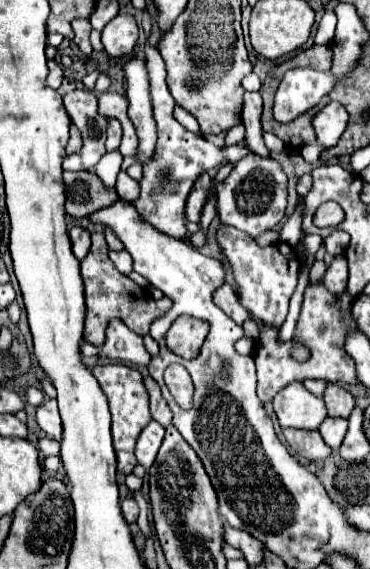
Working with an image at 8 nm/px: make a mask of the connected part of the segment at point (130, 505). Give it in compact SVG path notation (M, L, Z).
M127 497L127 499L121 501L121 509L123 509L123 517L127 519L127 523L135 523L137 521L139 507L137 507L137 503L131 497Z

